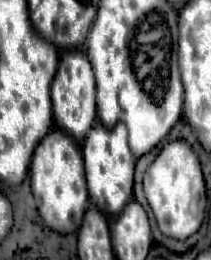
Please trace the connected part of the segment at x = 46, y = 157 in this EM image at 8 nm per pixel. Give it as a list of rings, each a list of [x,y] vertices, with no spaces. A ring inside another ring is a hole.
[[[52,130],[34,150],[30,164],[30,182],[36,208],[44,224],[60,234],[70,234],[80,228],[84,210],[88,208],[88,190],[84,182],[84,160],[80,148],[62,130]]]

